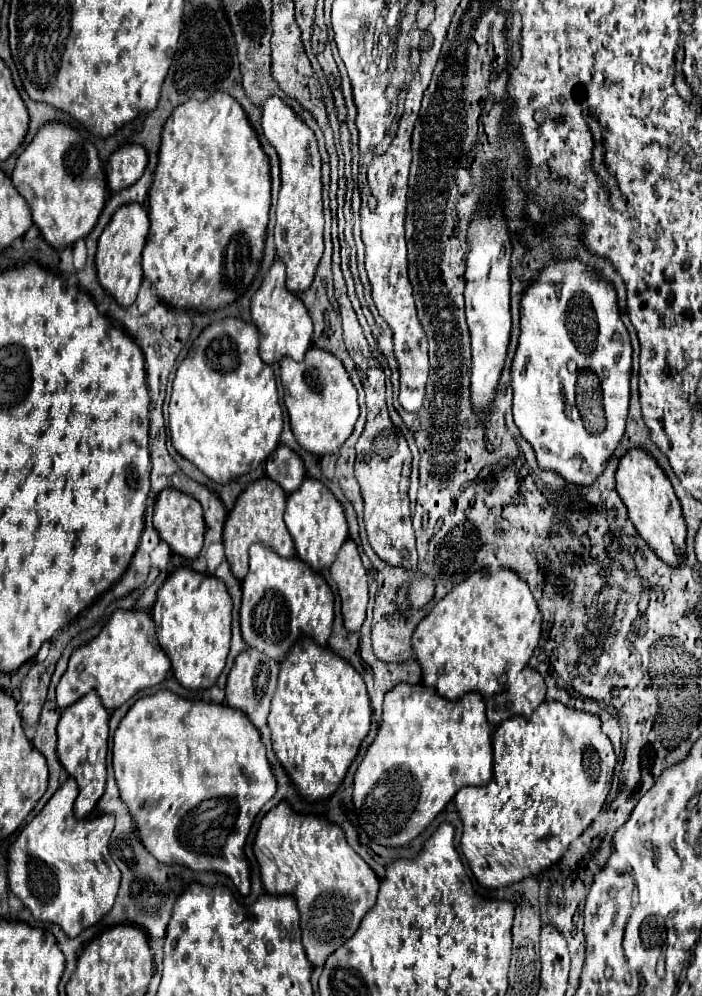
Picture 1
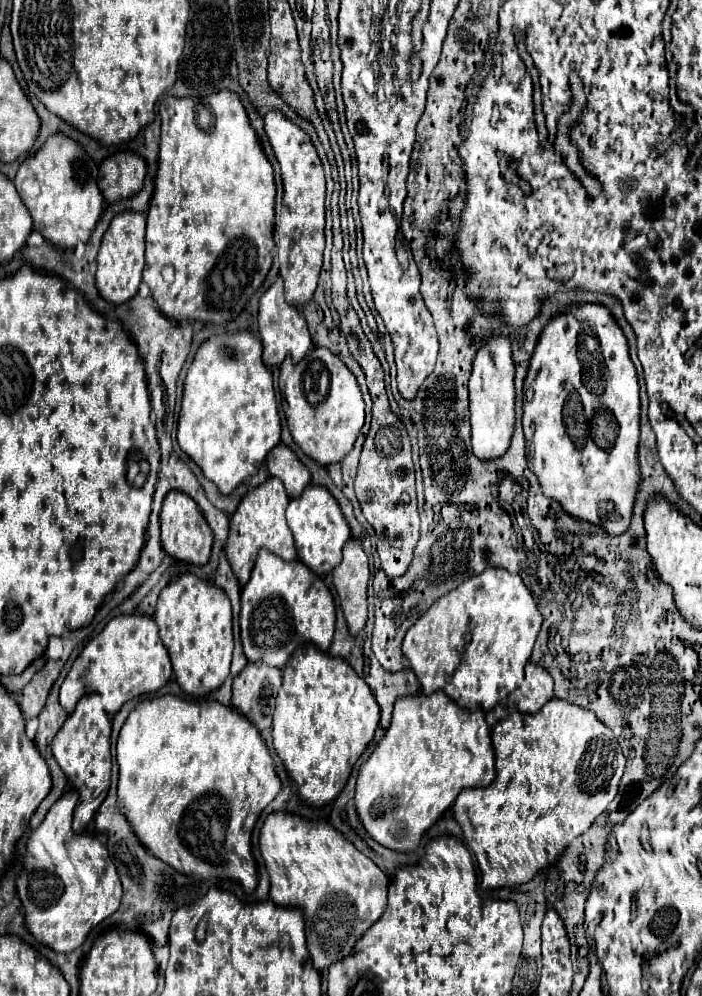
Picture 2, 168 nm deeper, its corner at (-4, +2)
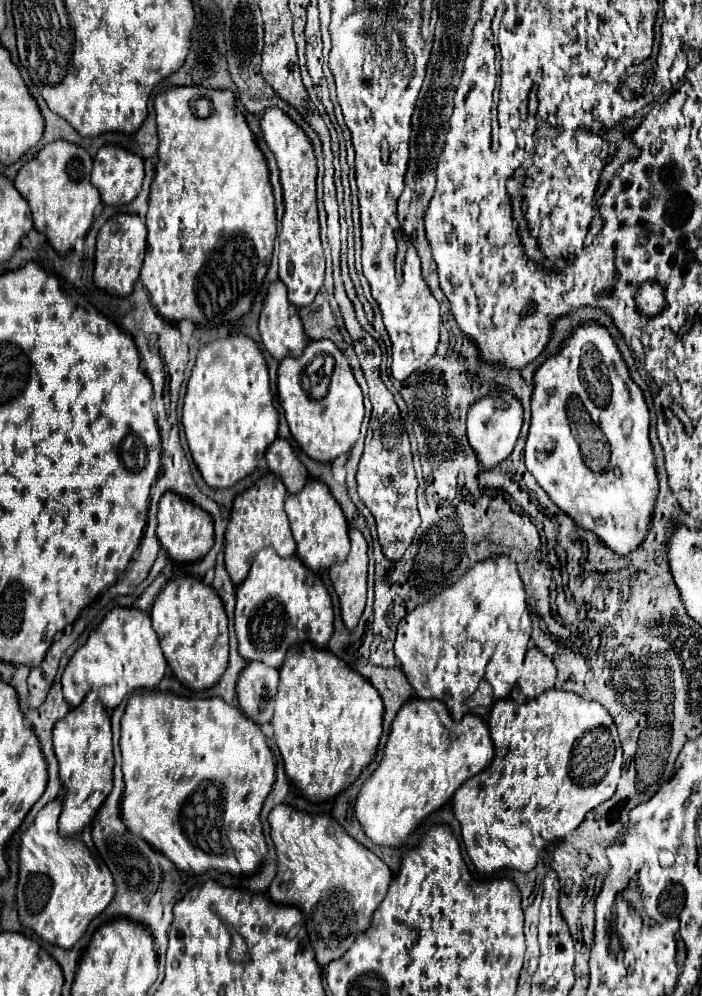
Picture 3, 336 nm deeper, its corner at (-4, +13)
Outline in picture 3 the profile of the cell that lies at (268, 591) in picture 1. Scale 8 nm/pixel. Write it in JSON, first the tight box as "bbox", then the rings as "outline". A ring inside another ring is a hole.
{"bbox":[234,548,332,668],"outline":[[[272,548],[256,554],[246,580],[236,588],[234,628],[238,652],[246,662],[260,660],[272,668],[280,668],[286,650],[302,640],[318,648],[326,648],[332,636],[332,600],[322,580],[300,564],[298,556],[280,558]]]}

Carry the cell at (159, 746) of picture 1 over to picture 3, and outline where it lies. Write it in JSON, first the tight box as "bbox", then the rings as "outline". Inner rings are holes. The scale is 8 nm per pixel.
{"bbox":[120,692,274,874],"outline":[[[154,692],[154,694],[134,694],[128,704],[126,712],[122,716],[122,736],[120,736],[120,750],[122,750],[122,772],[124,772],[124,798],[122,798],[122,820],[126,828],[146,840],[152,848],[174,860],[176,868],[188,872],[188,874],[202,874],[206,870],[218,870],[224,874],[254,874],[260,870],[268,856],[268,846],[264,840],[262,832],[262,822],[260,822],[260,810],[264,800],[268,798],[272,786],[274,786],[274,758],[272,752],[266,744],[266,738],[260,730],[260,726],[248,716],[240,712],[240,708],[226,704],[220,698],[182,698],[172,692]]]}

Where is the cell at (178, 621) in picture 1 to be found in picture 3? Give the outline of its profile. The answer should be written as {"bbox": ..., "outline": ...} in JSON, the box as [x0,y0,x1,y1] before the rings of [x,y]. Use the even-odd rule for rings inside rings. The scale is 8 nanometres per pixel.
{"bbox":[150,576,228,690],"outline":[[[192,576],[170,580],[156,596],[150,618],[168,666],[186,688],[206,690],[222,678],[228,666],[228,618],[224,604],[220,596],[212,592],[212,586],[206,586]]]}

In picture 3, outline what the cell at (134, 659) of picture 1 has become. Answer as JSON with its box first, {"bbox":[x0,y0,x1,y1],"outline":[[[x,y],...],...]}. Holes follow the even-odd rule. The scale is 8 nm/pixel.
{"bbox":[62,608,166,716],"outline":[[[114,608],[112,612],[106,614],[104,622],[88,636],[86,644],[80,646],[76,650],[76,654],[70,658],[64,674],[62,674],[62,690],[64,690],[64,698],[68,700],[68,704],[72,704],[72,708],[76,704],[80,704],[84,700],[84,696],[88,692],[96,692],[100,702],[104,704],[104,710],[111,716],[112,711],[124,700],[126,694],[130,694],[132,690],[138,688],[156,688],[166,672],[166,658],[160,650],[160,642],[158,636],[150,624],[150,616],[142,610],[136,608]]]}

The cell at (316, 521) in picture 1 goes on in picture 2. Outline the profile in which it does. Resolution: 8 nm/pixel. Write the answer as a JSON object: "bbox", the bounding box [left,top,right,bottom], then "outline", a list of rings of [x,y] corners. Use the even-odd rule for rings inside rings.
{"bbox":[286,483,350,575],"outline":[[[310,483],[302,491],[300,497],[290,499],[290,505],[286,509],[286,519],[288,519],[288,527],[294,535],[298,559],[304,565],[312,567],[312,571],[316,571],[316,575],[330,573],[340,563],[342,547],[350,539],[350,527],[340,511],[340,505],[330,495],[330,491],[326,487]]]}

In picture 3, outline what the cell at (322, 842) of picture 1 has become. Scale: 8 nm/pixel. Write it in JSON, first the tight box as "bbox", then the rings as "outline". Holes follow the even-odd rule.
{"bbox":[268,804,392,966],"outline":[[[280,804],[270,812],[272,840],[278,854],[278,874],[268,888],[268,898],[276,904],[292,904],[306,916],[306,928],[310,944],[316,952],[316,962],[328,966],[332,960],[344,956],[344,952],[354,944],[356,936],[362,934],[370,922],[374,910],[384,900],[388,886],[392,882],[392,872],[374,852],[356,842],[332,816],[310,816],[288,804]]]}

